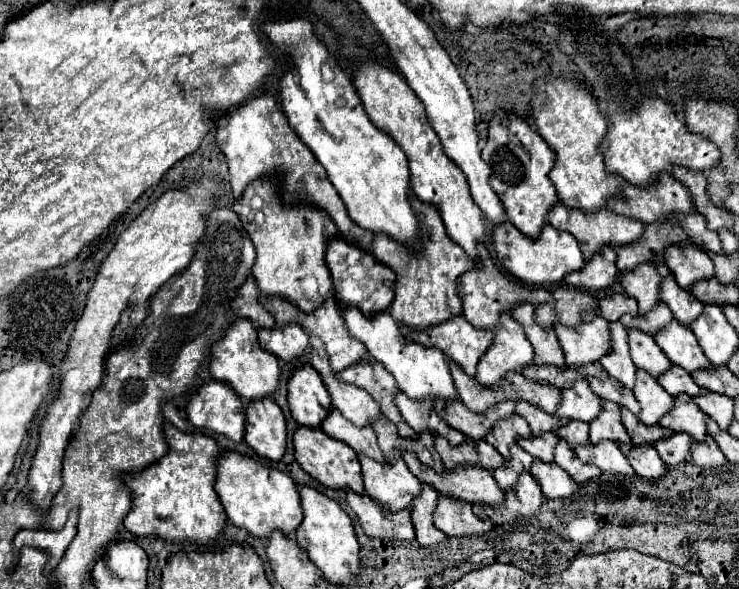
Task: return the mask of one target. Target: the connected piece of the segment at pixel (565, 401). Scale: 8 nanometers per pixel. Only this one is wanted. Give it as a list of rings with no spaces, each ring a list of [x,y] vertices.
[[[578,379],[574,387],[560,391],[562,391],[562,401],[558,403],[556,409],[556,415],[560,419],[578,419],[590,423],[600,413],[602,405],[594,395],[594,391],[590,391],[586,379]]]

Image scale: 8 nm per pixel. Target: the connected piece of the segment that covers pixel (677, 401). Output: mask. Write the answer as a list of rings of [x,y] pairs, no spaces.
[[[682,393],[674,397],[674,407],[670,415],[666,413],[658,423],[662,427],[670,427],[672,431],[684,431],[694,441],[702,441],[706,437],[706,423],[704,413],[698,411],[698,405],[692,401],[690,395]]]

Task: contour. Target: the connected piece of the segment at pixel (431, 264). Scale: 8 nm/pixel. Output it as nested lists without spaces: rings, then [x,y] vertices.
[[[410,193],[410,205],[414,207],[418,229],[422,237],[422,251],[412,251],[404,243],[398,243],[390,239],[388,235],[374,235],[372,253],[374,257],[390,265],[396,273],[396,289],[394,289],[394,301],[390,305],[390,315],[402,323],[410,325],[414,329],[426,329],[430,325],[438,325],[448,321],[450,317],[460,315],[462,303],[456,293],[456,279],[472,267],[472,259],[458,247],[452,239],[446,235],[446,227],[442,227],[442,217],[438,215],[438,209],[430,203],[422,203]]]

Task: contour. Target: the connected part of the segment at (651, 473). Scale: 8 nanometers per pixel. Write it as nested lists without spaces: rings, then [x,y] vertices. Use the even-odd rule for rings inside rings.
[[[618,443],[620,449],[624,449],[628,461],[632,463],[634,471],[644,477],[644,479],[658,479],[666,473],[666,463],[662,463],[658,451],[654,449],[654,445],[622,445]]]

